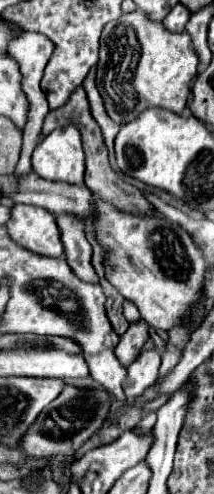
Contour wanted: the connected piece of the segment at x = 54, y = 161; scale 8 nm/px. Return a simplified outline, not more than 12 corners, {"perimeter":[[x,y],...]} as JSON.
{"perimeter":[[75,126],[55,128],[33,152],[41,178],[83,184]]}

